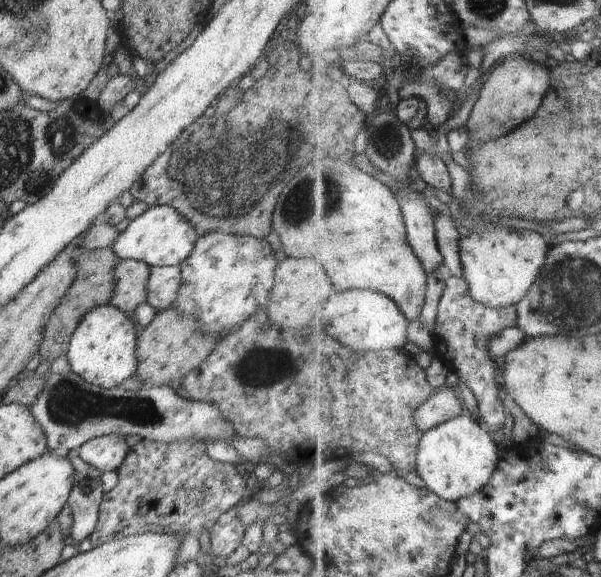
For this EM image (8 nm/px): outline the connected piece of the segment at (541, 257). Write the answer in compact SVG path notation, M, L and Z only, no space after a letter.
M509 227L481 229L463 231L461 241L464 276L469 281L471 294L489 308L509 308L522 303L547 266L549 251L553 246L533 230L513 230Z

